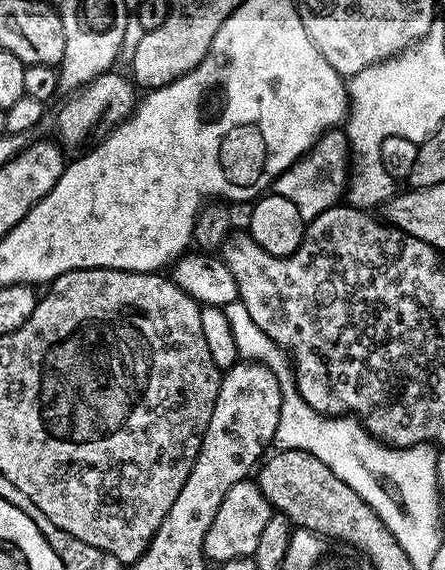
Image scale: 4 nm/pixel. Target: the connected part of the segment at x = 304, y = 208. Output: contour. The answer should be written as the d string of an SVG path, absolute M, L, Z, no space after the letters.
M333 128L323 133L319 141L305 156L294 162L272 185L272 192L289 199L304 221L316 218L321 211L338 204L348 186L349 178L349 143L346 132Z

